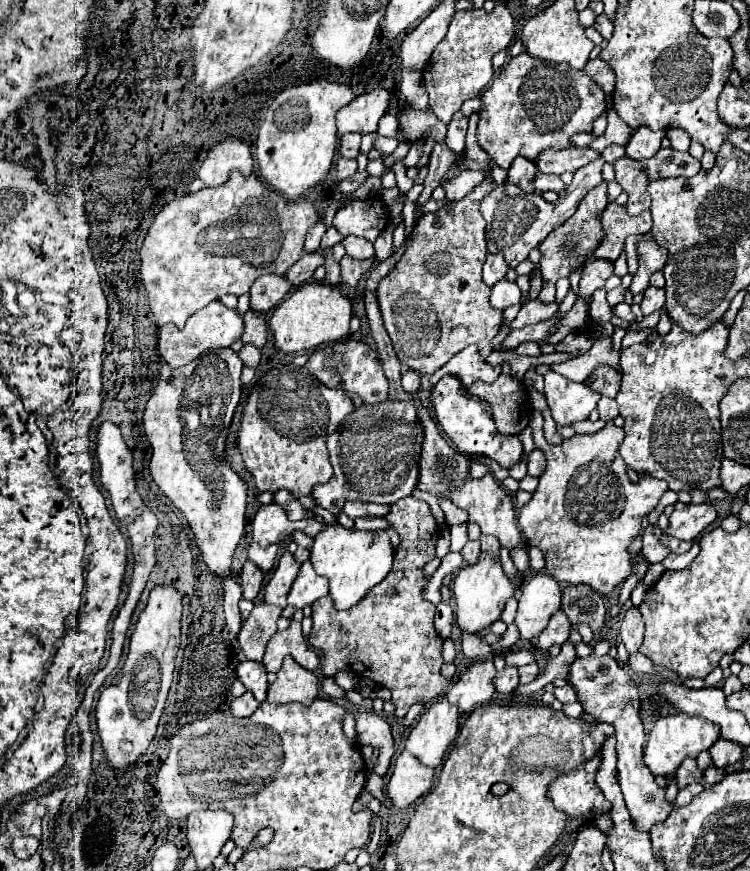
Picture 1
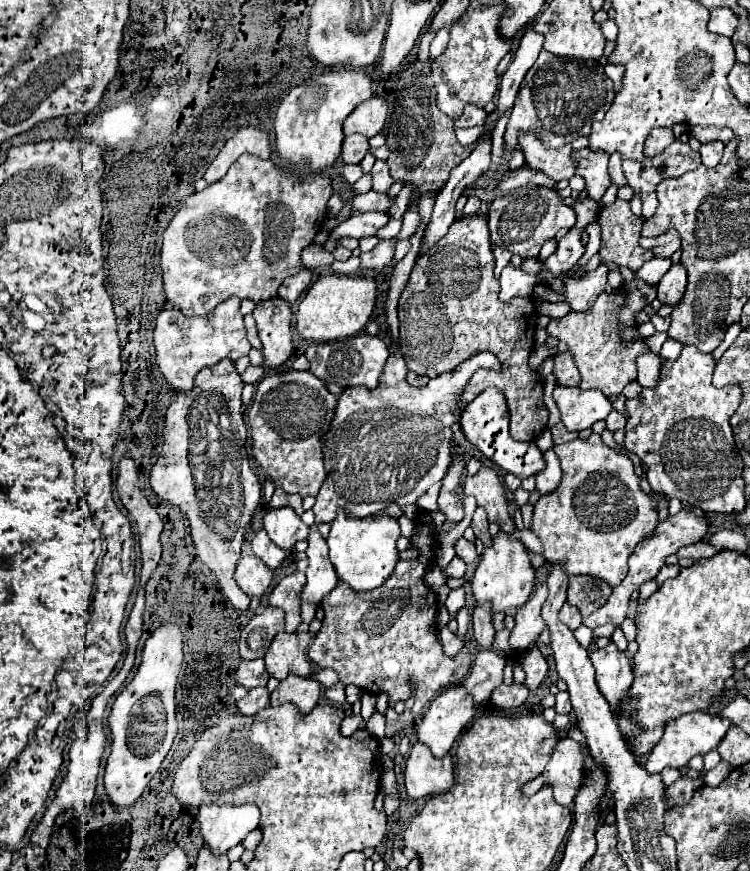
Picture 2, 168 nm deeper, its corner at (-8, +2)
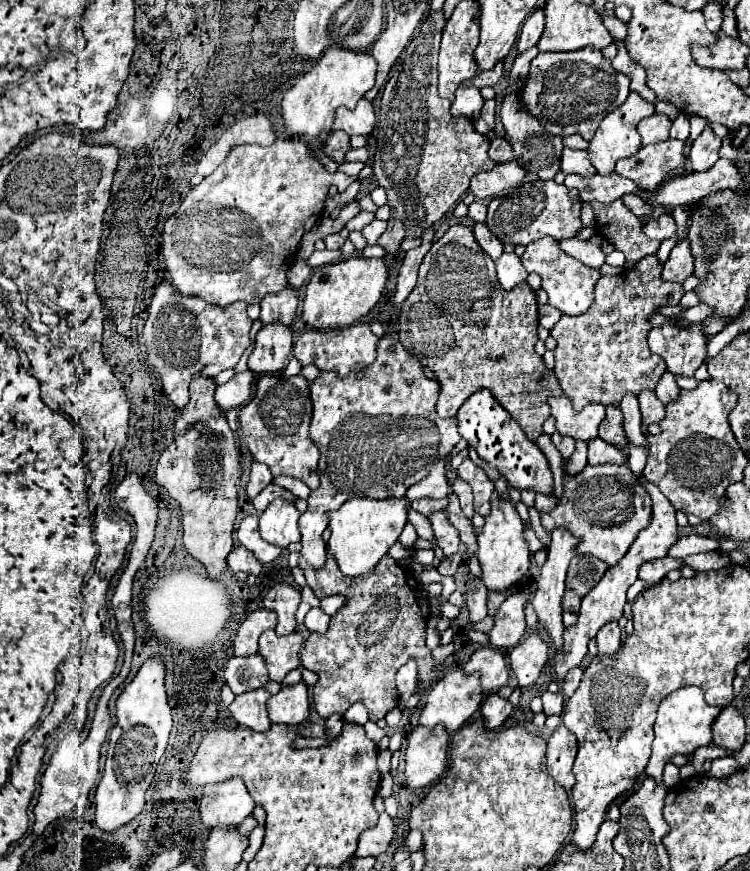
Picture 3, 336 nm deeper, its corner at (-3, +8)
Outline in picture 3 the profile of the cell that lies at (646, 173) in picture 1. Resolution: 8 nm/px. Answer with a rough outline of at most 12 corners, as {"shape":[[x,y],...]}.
{"shape":[[686,142],[642,146],[616,174],[644,192],[686,166]]}

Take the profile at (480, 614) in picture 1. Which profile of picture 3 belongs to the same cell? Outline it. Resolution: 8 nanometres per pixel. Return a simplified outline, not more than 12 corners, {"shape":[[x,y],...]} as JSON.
{"shape":[[494,496],[478,534],[488,590],[526,576],[530,550],[514,504]]}

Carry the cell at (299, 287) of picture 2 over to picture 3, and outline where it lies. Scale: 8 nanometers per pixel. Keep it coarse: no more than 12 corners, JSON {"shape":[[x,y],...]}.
{"shape":[[286,286],[266,294],[262,324],[290,324],[298,308],[298,290]]}

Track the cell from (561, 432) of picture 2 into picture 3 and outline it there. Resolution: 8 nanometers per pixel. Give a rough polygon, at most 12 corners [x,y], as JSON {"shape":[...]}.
{"shape":[[560,432],[552,434],[554,446],[564,458],[574,452],[574,438],[562,436]]}

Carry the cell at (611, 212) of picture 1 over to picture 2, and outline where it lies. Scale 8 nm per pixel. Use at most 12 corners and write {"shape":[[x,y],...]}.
{"shape":[[628,201],[601,208],[599,256],[639,270],[653,252],[639,244],[643,220]]}

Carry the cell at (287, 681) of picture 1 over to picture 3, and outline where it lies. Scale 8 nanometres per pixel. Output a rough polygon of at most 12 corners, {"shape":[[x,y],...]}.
{"shape":[[282,686],[268,700],[272,722],[308,720],[308,688]]}

